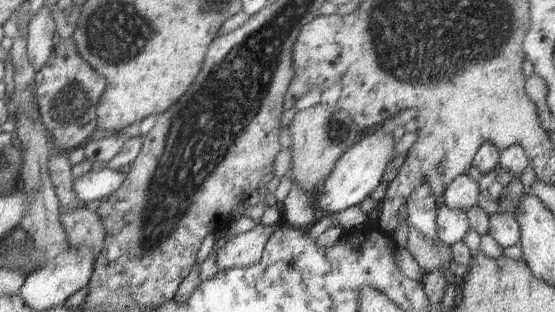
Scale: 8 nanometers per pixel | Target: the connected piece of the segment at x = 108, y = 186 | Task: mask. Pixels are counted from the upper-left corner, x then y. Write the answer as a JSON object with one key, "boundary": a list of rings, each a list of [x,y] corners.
{"boundary":[[[109,167],[99,171],[91,170],[73,180],[73,191],[77,199],[85,204],[95,199],[102,200],[119,189],[125,175]]]}

